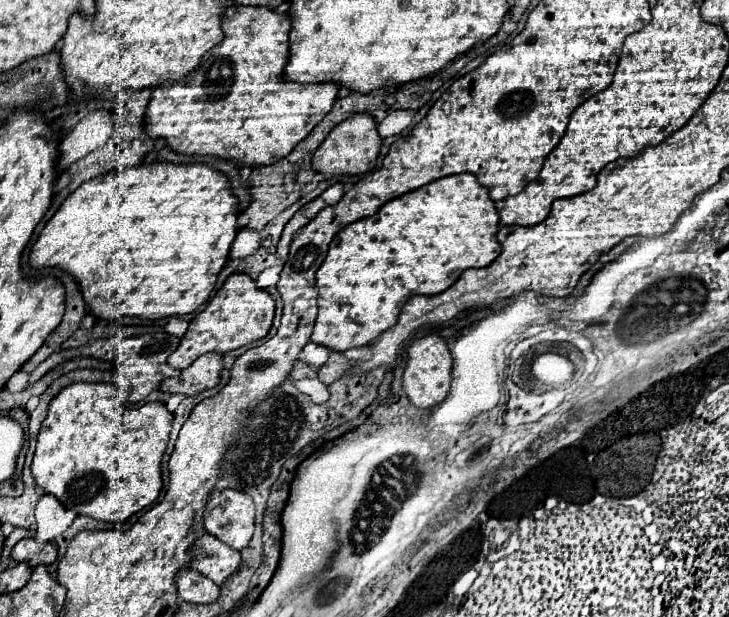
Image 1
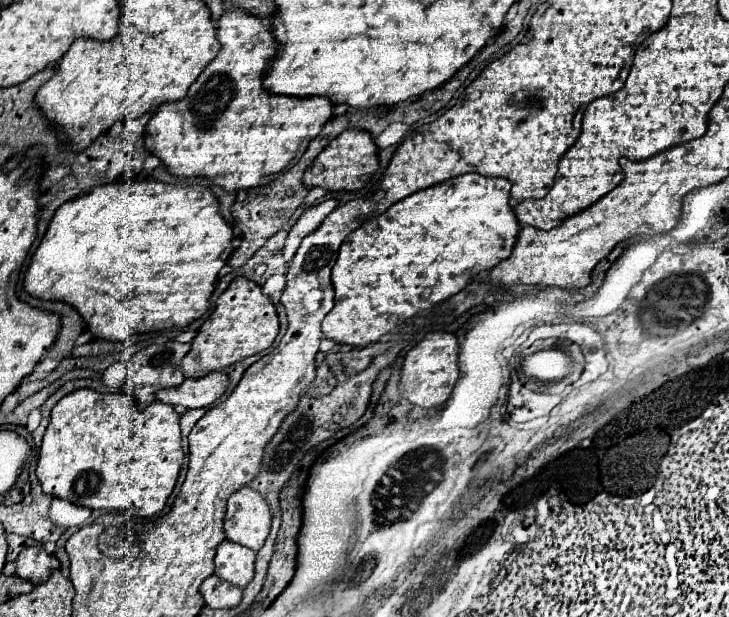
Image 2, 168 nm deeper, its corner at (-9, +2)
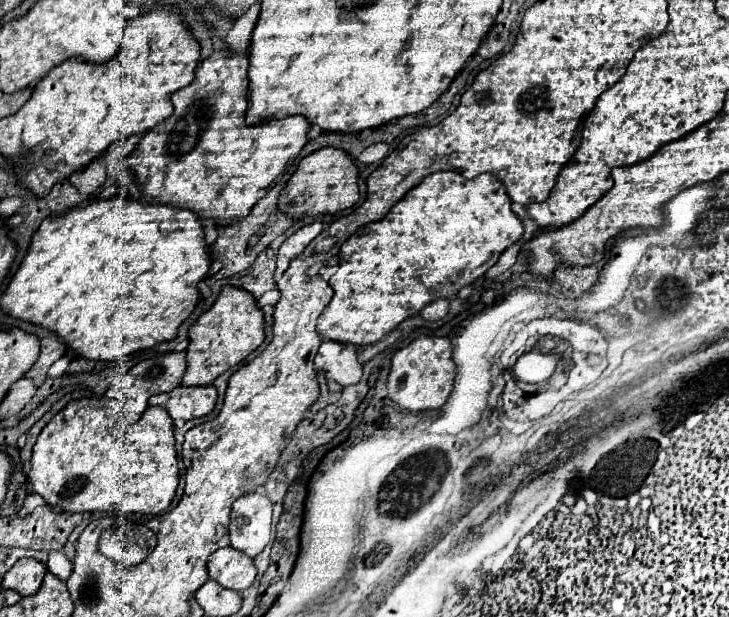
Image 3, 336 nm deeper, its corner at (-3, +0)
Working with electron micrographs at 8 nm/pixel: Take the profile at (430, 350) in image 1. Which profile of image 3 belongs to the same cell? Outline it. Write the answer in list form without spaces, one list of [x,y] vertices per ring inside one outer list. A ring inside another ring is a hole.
[[[420,336],[392,356],[392,368],[388,374],[388,396],[406,410],[438,410],[448,400],[454,384],[452,344],[448,338]]]

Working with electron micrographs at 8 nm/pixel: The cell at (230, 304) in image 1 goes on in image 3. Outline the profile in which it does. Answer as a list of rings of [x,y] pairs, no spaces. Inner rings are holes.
[[[224,286],[214,306],[190,326],[188,340],[188,368],[184,372],[182,386],[210,386],[220,374],[258,350],[258,346],[264,342],[264,314],[250,292]]]

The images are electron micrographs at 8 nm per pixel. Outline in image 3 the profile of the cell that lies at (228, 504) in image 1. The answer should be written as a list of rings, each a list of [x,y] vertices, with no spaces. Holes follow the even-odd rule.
[[[254,492],[234,502],[230,516],[230,546],[246,556],[258,556],[270,540],[272,502],[266,494]]]

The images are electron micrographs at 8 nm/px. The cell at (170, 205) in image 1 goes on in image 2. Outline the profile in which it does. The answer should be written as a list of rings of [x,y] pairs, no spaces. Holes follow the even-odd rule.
[[[116,180],[110,184],[98,184],[90,192],[84,192],[84,194],[76,196],[74,200],[68,200],[66,204],[62,204],[56,210],[38,250],[34,252],[34,256],[30,260],[30,266],[24,276],[24,290],[42,300],[64,300],[64,302],[72,304],[82,314],[86,328],[96,338],[106,338],[112,342],[125,342],[136,332],[142,334],[142,332],[164,330],[164,328],[174,328],[174,326],[188,326],[190,322],[200,318],[210,308],[210,298],[214,292],[216,278],[218,278],[220,270],[226,266],[232,250],[234,250],[232,226],[222,218],[220,204],[218,204],[216,196],[212,196],[212,190],[208,186],[204,186],[204,184],[192,184],[192,186],[166,184],[160,180],[128,180],[128,182]]]

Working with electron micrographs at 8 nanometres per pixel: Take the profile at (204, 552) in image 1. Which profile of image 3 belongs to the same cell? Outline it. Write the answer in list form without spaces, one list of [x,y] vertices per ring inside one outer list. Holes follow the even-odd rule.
[[[226,546],[226,548],[216,550],[210,556],[210,560],[208,560],[208,574],[220,586],[242,592],[254,582],[256,566],[246,554]]]

